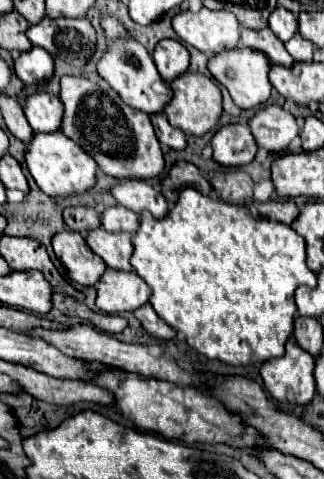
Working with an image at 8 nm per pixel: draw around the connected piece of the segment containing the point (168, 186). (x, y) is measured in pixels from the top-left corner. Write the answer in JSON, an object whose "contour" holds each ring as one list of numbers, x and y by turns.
{"contour":[[178,161,162,181,162,195,166,197,166,201,170,205,174,205,184,187,194,187,202,195,212,193,210,181,202,175,202,171,196,165,186,163,186,161]]}

